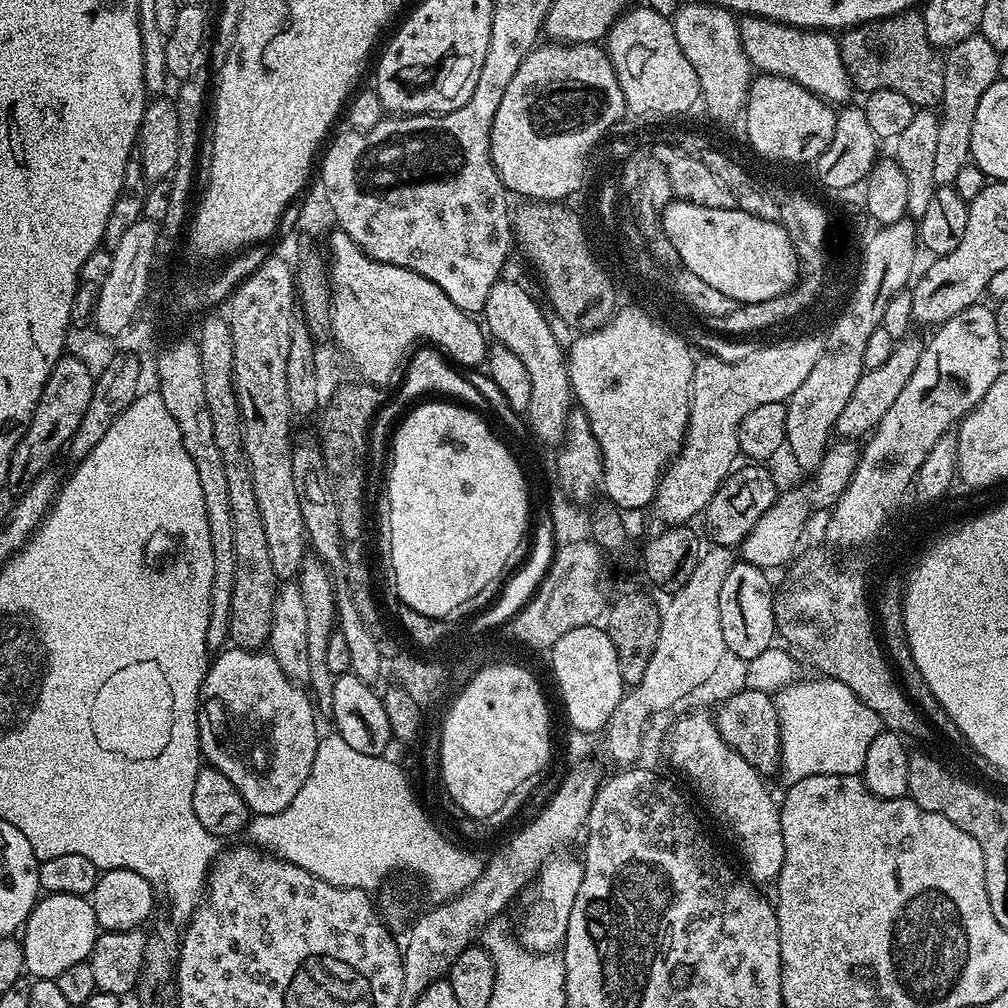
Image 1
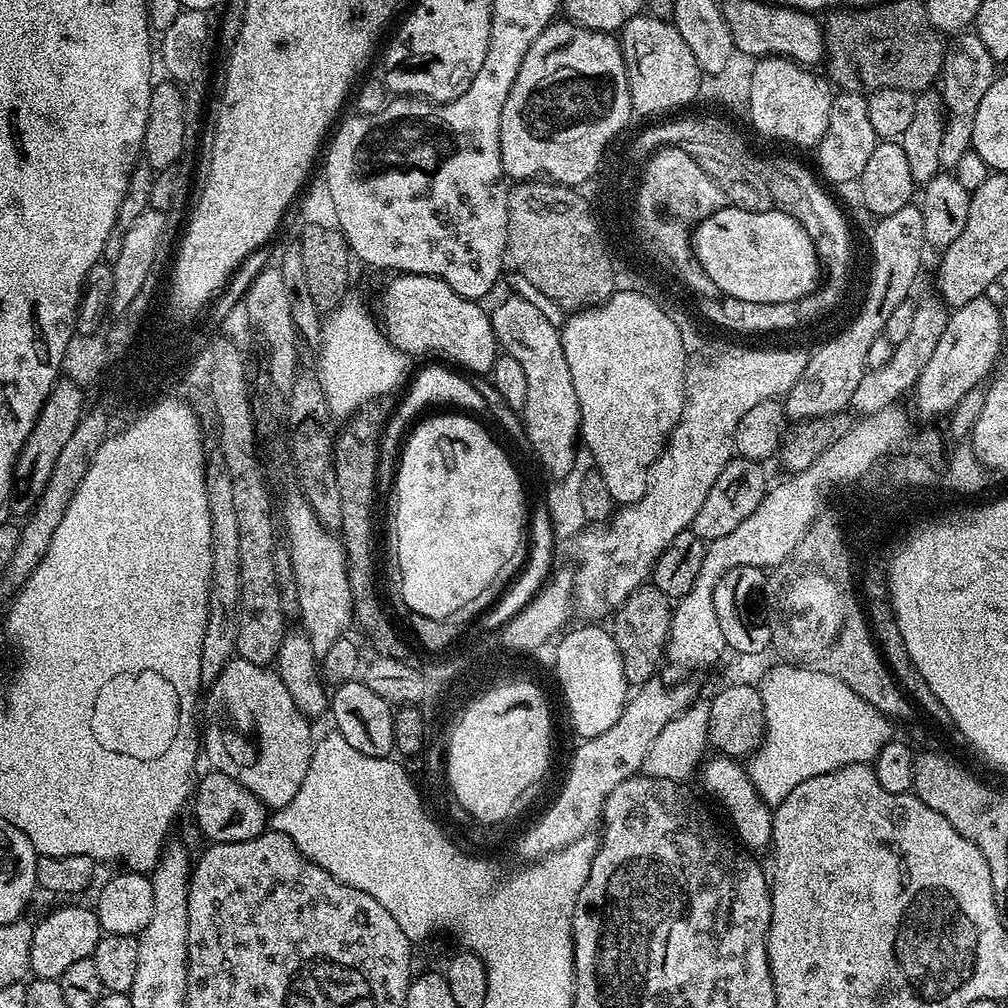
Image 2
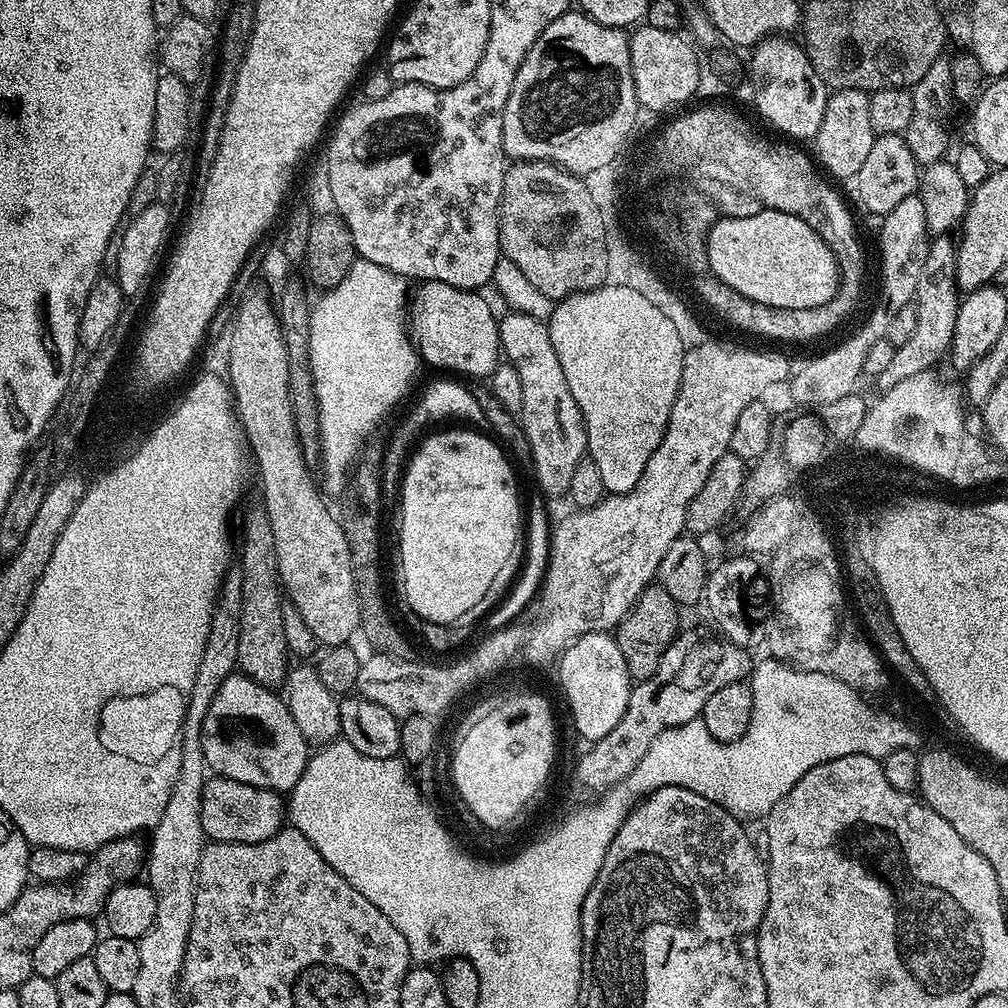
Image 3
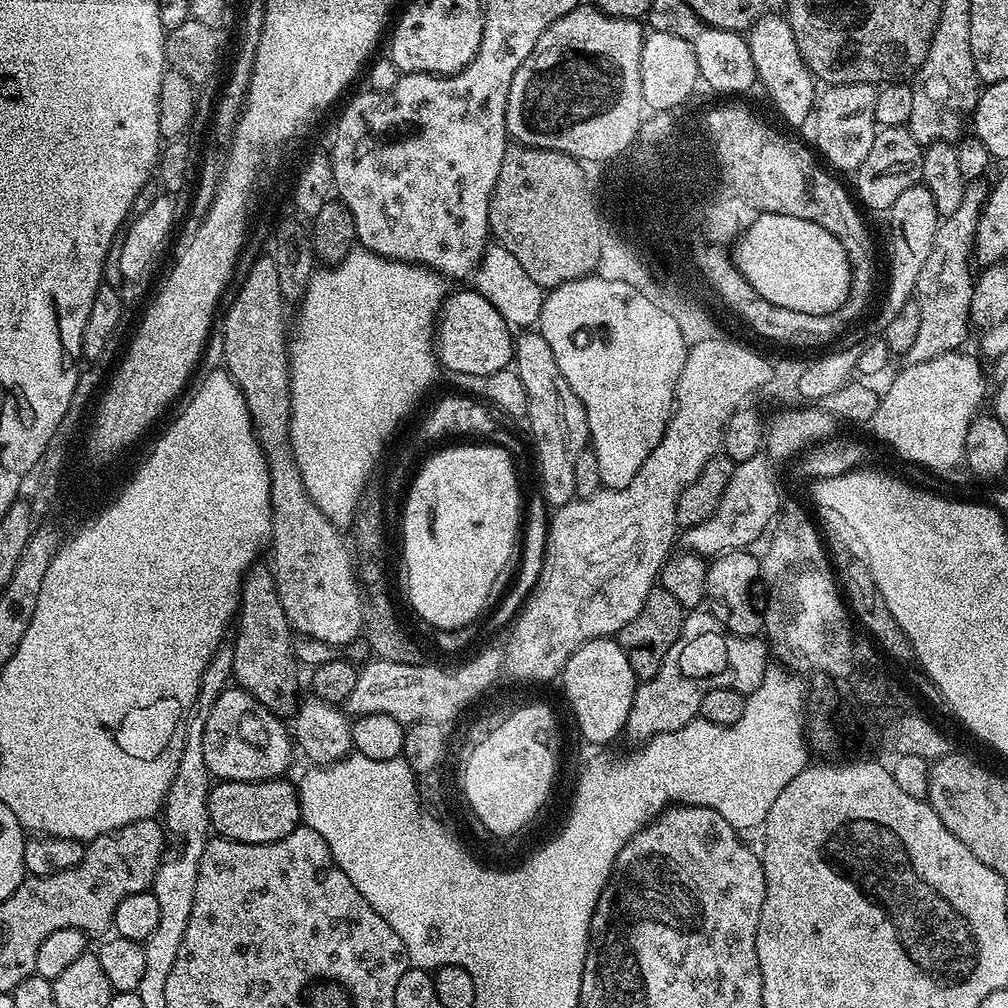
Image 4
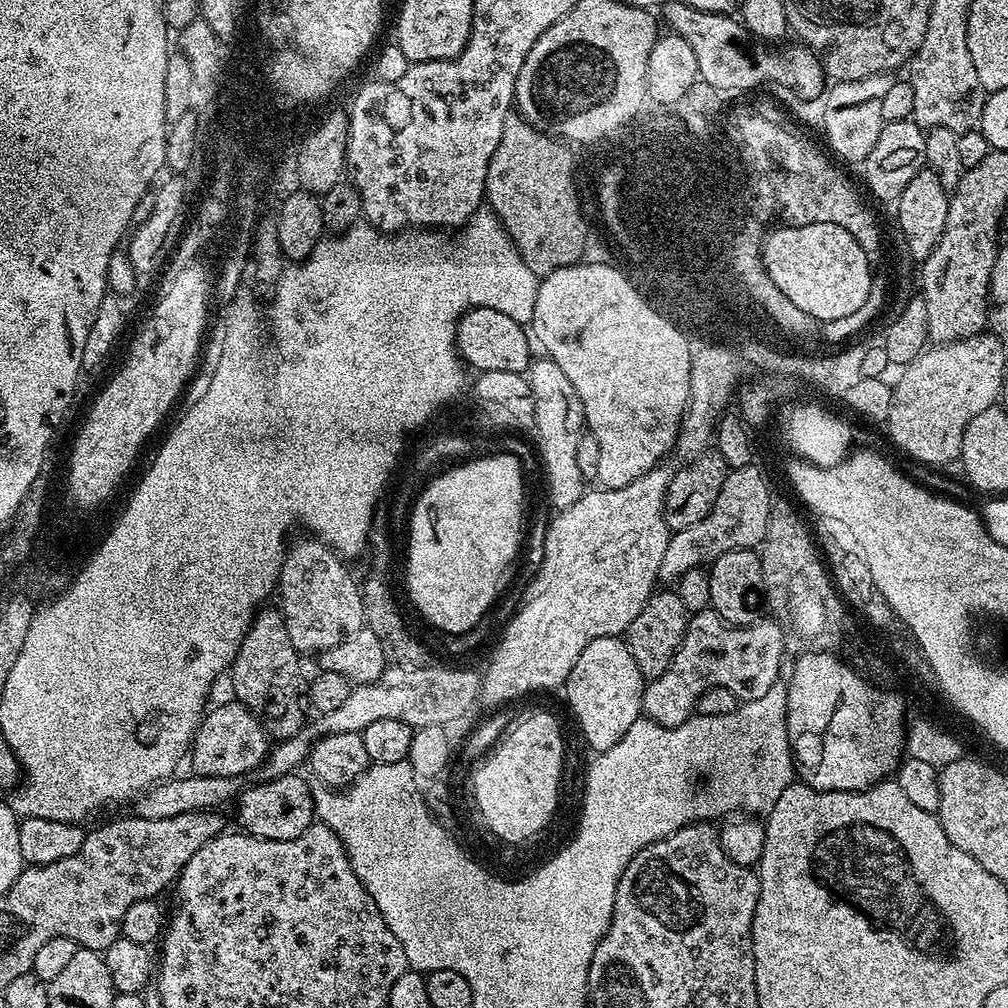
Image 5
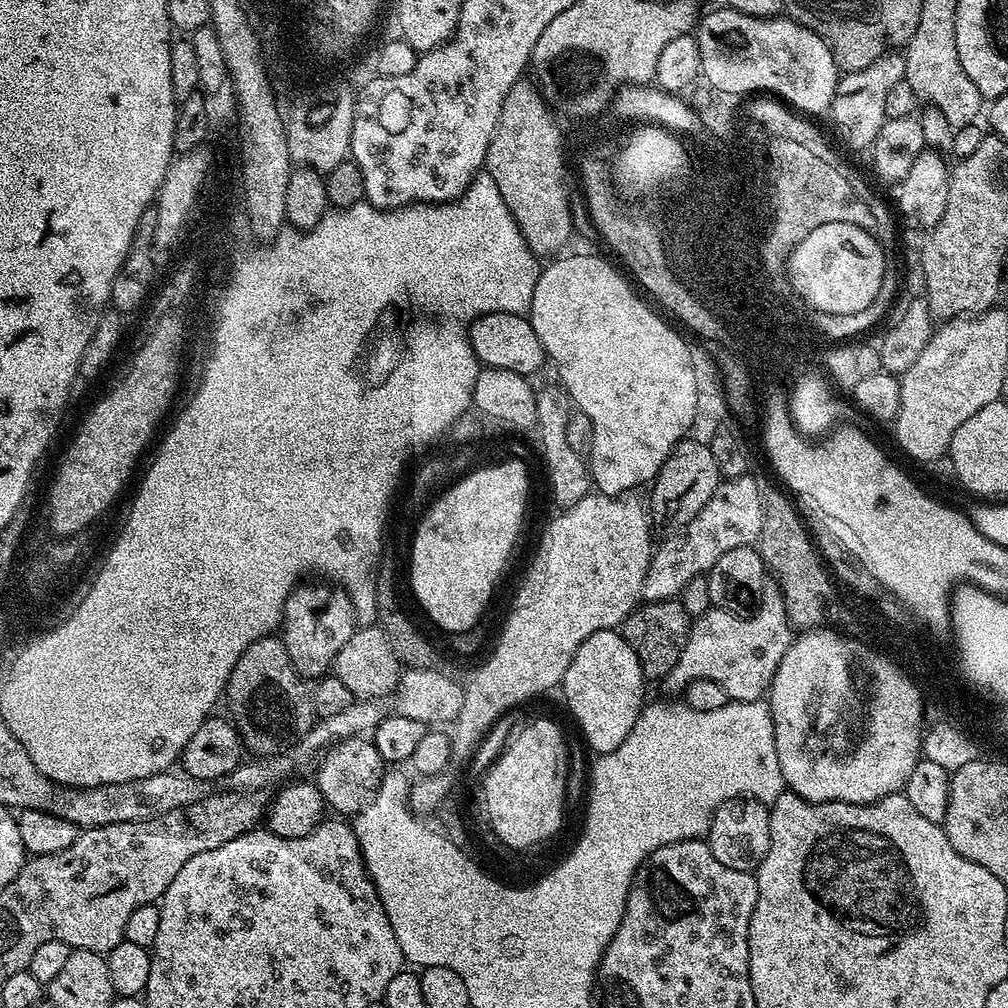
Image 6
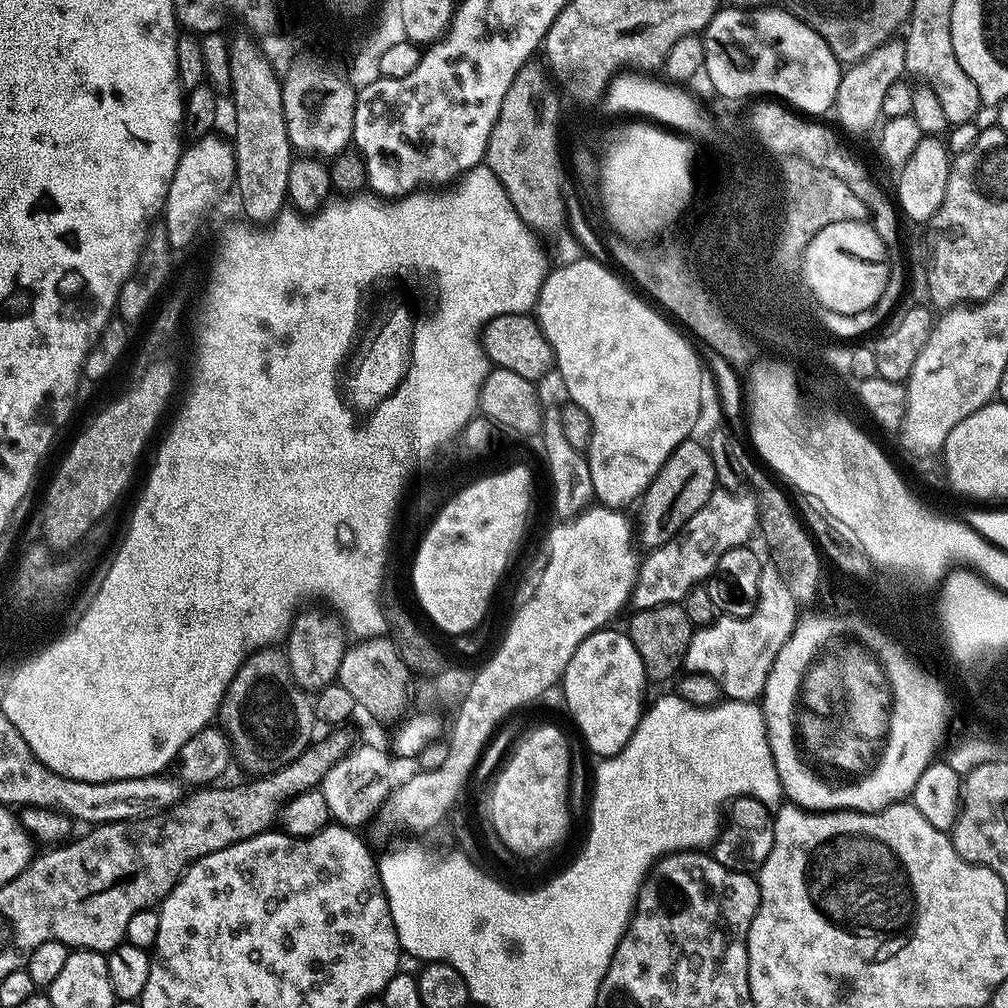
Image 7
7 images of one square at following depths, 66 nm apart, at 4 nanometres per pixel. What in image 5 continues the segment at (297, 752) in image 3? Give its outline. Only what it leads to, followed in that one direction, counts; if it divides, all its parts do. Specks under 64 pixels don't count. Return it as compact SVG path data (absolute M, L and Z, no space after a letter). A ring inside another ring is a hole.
M220 702L220 705L217 706L216 709L205 711L200 725L196 728L196 734L192 738L192 742L190 745L190 760L192 756L192 768L191 771L195 773L197 776L243 776L245 777L247 774L251 774L258 765L261 764L268 757L268 753L270 751L270 737L267 732L264 731L264 727L260 724L260 720L255 714L250 711L249 708L245 708L243 704L239 702L231 702L232 704L224 704L228 702Z

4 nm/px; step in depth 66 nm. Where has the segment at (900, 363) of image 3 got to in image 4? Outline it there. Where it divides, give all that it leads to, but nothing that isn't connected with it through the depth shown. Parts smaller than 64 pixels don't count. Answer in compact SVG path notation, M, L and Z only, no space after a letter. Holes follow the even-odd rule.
M969 183L962 194L962 202L958 202L958 210L943 217L940 227L936 229L930 258L926 258L926 266L922 266L922 274L918 274L916 283L914 299L922 314L922 326L918 326L918 339L906 354L908 364L930 362L930 358L938 358L965 347L963 344L968 340L968 328L970 329L972 319L970 302L974 272L971 272L971 268L974 268L972 259L978 218L984 209L984 203L988 201L989 191L987 183Z

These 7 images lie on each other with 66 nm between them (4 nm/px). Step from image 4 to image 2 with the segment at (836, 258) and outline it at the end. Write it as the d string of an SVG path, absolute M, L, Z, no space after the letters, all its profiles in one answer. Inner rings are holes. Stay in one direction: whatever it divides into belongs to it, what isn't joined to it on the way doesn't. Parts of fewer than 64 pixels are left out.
M724 208L695 225L692 248L701 268L725 297L767 306L792 306L815 291L822 280L822 265L806 229L786 212L752 213L750 210Z

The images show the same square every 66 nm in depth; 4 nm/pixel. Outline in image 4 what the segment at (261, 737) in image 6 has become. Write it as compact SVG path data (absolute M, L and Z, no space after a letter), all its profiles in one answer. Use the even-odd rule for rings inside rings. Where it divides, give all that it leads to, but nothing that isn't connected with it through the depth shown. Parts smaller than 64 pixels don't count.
M260 567L248 569L240 592L238 619L234 624L236 640L231 641L234 650L232 675L235 683L245 688L259 704L266 706L266 710L270 710L275 716L288 718L295 713L298 697L301 695L301 669L292 645L294 629L289 624L286 610L276 593L276 579L272 576L271 567Z

